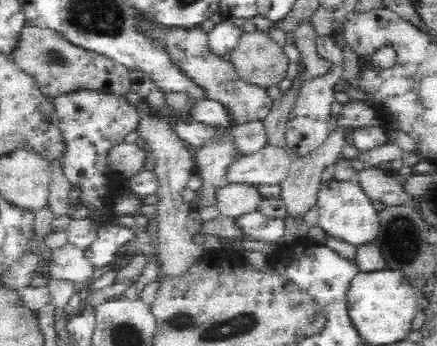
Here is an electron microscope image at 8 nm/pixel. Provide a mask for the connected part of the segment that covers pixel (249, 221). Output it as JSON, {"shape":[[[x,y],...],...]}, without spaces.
{"shape":[[[259,210],[239,216],[237,225],[248,238],[266,242],[277,242],[286,230],[284,218],[272,218]]]}

